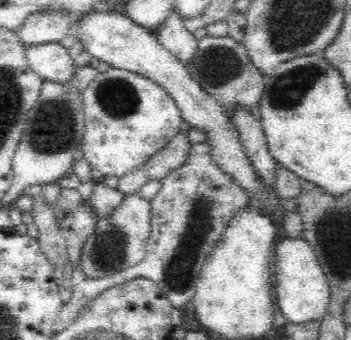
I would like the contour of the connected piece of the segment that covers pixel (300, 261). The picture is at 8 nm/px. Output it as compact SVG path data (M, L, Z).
M284 238L273 250L272 271L276 307L283 312L286 319L297 323L321 319L329 301L329 286L314 249L302 238Z

